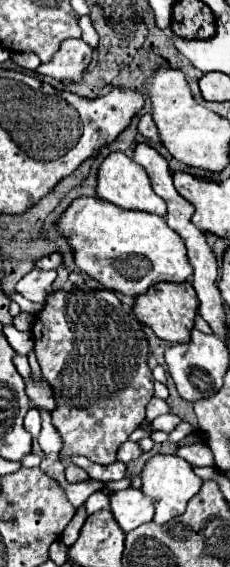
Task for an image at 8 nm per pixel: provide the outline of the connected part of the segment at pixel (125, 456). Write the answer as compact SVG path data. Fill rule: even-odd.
M124 442L124 444L118 448L118 452L116 452L116 458L118 458L120 462L128 464L130 460L138 458L140 454L142 454L142 450L140 450L140 446L138 446L136 442Z

